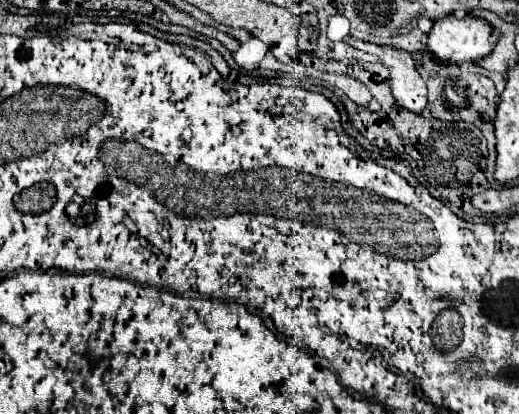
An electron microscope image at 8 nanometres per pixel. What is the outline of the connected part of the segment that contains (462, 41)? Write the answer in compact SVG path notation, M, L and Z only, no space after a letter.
M445 16L441 20L437 20L431 28L431 32L427 34L427 50L429 54L433 54L439 62L447 64L463 64L463 62L473 62L477 58L483 58L491 52L491 26L481 20L481 18L473 18L473 16L465 16L463 20L455 18L455 16Z

